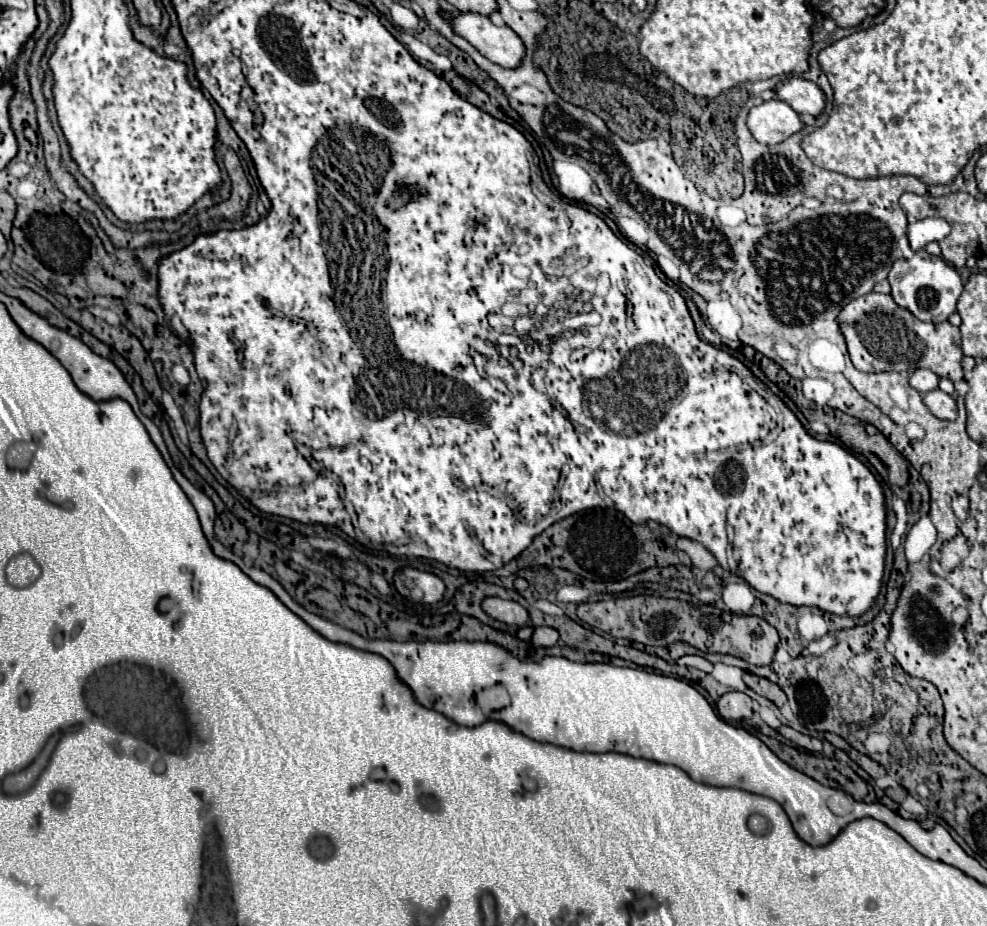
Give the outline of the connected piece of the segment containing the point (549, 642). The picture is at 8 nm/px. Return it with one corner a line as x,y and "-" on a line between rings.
548,626
534,628
532,646
554,646
556,642
558,642
558,632
554,628
548,628

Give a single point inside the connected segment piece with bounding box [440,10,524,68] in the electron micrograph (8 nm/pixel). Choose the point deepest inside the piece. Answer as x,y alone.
499,44

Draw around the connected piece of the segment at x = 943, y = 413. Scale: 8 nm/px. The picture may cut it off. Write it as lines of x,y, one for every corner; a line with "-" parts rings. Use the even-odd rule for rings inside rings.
930,390
922,396
922,402
926,408
942,420
954,420
956,418
956,400
950,394
944,394
942,390

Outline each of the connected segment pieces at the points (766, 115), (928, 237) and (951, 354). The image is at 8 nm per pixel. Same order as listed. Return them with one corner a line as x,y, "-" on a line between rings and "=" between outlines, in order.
768,100
748,112
746,126
756,142
778,144
788,136
800,132
804,124
800,122
798,114
782,100
=
926,218
926,220
912,220
908,224
908,240
914,252
922,250
930,242
940,242
950,234
950,224
942,218
=
870,292
864,298
852,300
840,312
838,324
846,336
852,364
862,372
900,370
904,362
910,362
910,372
914,368
928,368
952,382
962,380
960,330
950,322
942,322
938,326
920,322
908,310
896,306
892,296

